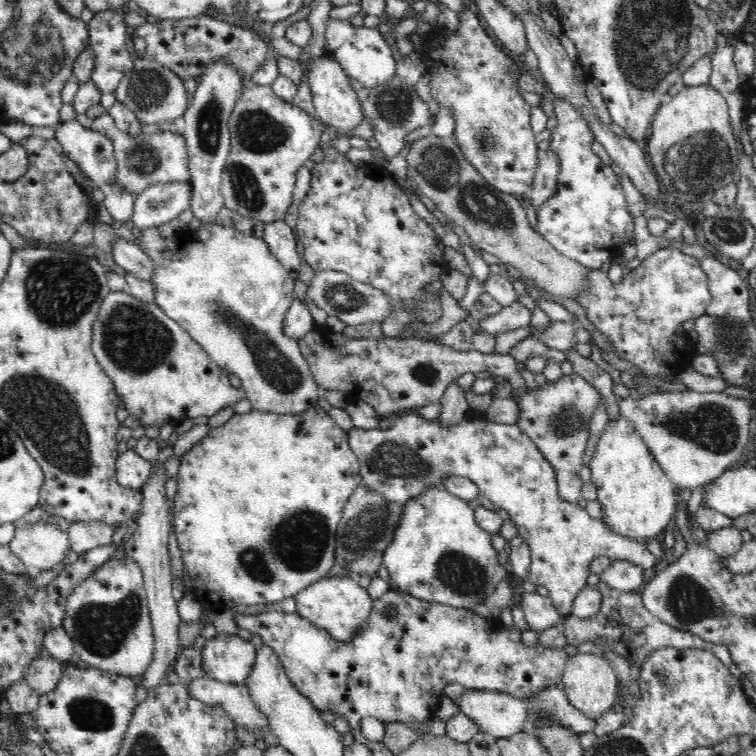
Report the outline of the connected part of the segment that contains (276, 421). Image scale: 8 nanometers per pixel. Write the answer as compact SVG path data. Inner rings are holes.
M320 406L310 407L303 413L293 415L279 415L252 409L246 414L235 413L221 427L210 429L206 437L183 454L179 462L179 472L176 476L178 492L171 516L183 562L189 571L194 590L198 592L194 596L200 606L214 611L237 605L274 604L286 598L295 598L295 595L306 586L331 576L332 566L337 563L336 536L343 509L354 488L363 482L359 467L356 453L349 445L349 433L342 430Z

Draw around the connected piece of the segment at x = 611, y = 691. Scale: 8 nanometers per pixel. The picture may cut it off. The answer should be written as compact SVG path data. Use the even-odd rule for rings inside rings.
M577 653L569 656L565 664L565 671L561 684L578 712L597 719L606 712L610 712L614 704L615 695L619 692L618 678L612 665L599 653Z

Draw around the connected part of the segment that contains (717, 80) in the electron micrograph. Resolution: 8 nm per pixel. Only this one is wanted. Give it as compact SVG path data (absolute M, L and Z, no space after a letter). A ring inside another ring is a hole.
M733 47L716 48L712 55L712 74L709 83L720 92L734 92L742 89L737 69L733 62Z

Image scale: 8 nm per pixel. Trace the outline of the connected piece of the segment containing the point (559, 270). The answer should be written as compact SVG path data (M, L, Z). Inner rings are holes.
M436 137L415 140L407 154L407 176L412 177L424 196L437 205L437 208L446 214L449 223L462 226L468 234L471 244L489 252L493 257L498 257L502 263L509 263L529 280L533 280L538 288L568 300L575 300L581 306L582 300L586 301L591 293L590 267L562 254L551 242L548 242L542 234L532 228L528 223L525 209L525 198L516 194L510 194L498 190L488 184L486 179L472 166L459 152L458 143L452 137Z

